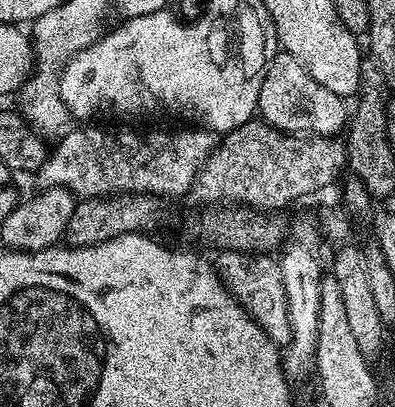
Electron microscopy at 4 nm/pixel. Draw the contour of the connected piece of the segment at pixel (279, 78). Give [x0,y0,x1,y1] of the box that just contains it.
[257,50,351,137]

